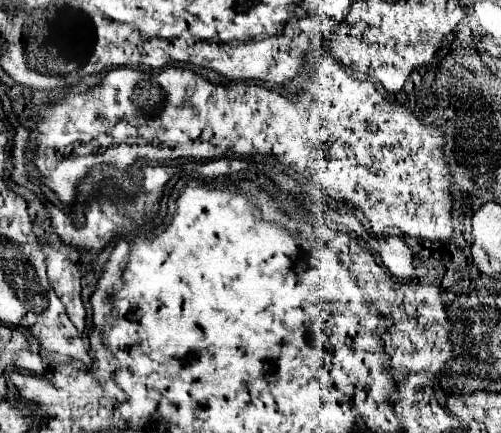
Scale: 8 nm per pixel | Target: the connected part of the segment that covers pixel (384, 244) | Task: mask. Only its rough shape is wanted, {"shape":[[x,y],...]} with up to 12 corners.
{"shape":[[399,236],[377,238],[387,270],[403,282],[413,276],[413,252]]}

